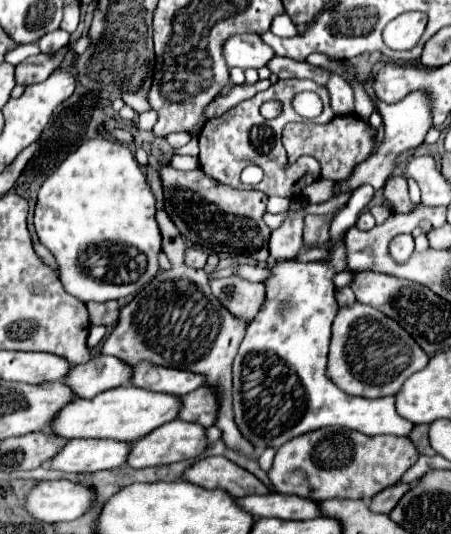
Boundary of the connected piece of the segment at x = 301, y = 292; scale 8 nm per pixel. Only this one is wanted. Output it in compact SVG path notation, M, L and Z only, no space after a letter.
M368 184L354 190L344 210L330 228L330 260L328 262L280 262L270 266L272 278L266 284L266 300L250 322L234 362L234 418L242 436L256 448L280 448L290 438L308 434L318 428L338 426L358 430L368 436L392 434L406 436L414 428L402 420L394 408L394 396L382 400L354 398L342 392L326 378L326 356L330 344L332 320L338 312L332 278L346 268L346 250L342 248L342 232L354 226L358 212L372 200L375 190Z

